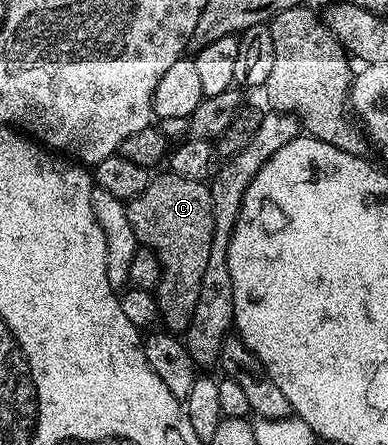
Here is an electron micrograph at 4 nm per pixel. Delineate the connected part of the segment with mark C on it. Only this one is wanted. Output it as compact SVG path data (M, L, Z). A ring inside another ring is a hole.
M168 170L162 172L162 176L150 179L143 194L128 201L127 218L131 218L138 245L150 248L161 266L161 278L155 289L160 323L170 333L181 334L195 314L195 302L199 302L199 286L203 270L207 270L207 258L211 258L215 222L208 183L176 176Z

